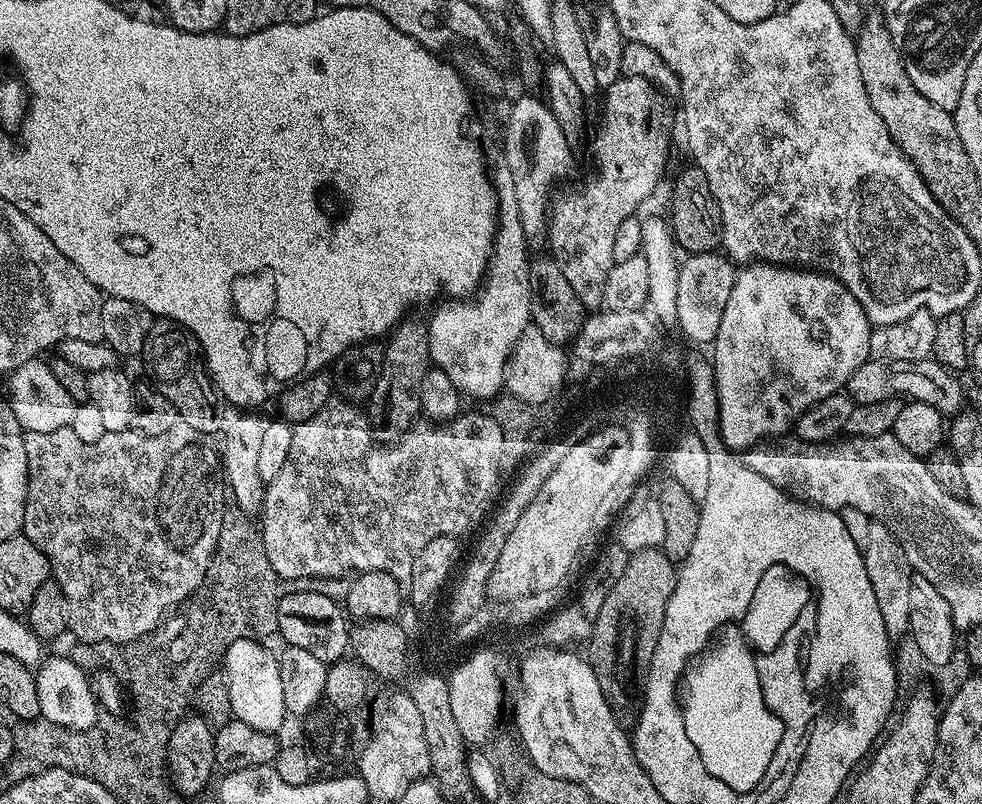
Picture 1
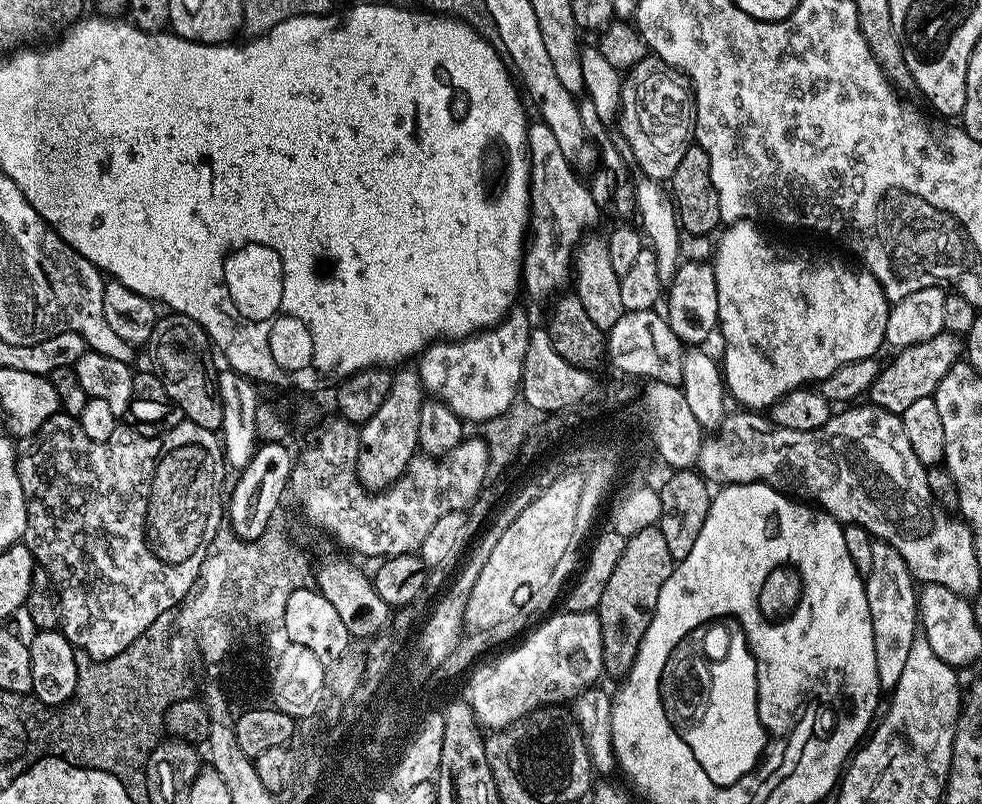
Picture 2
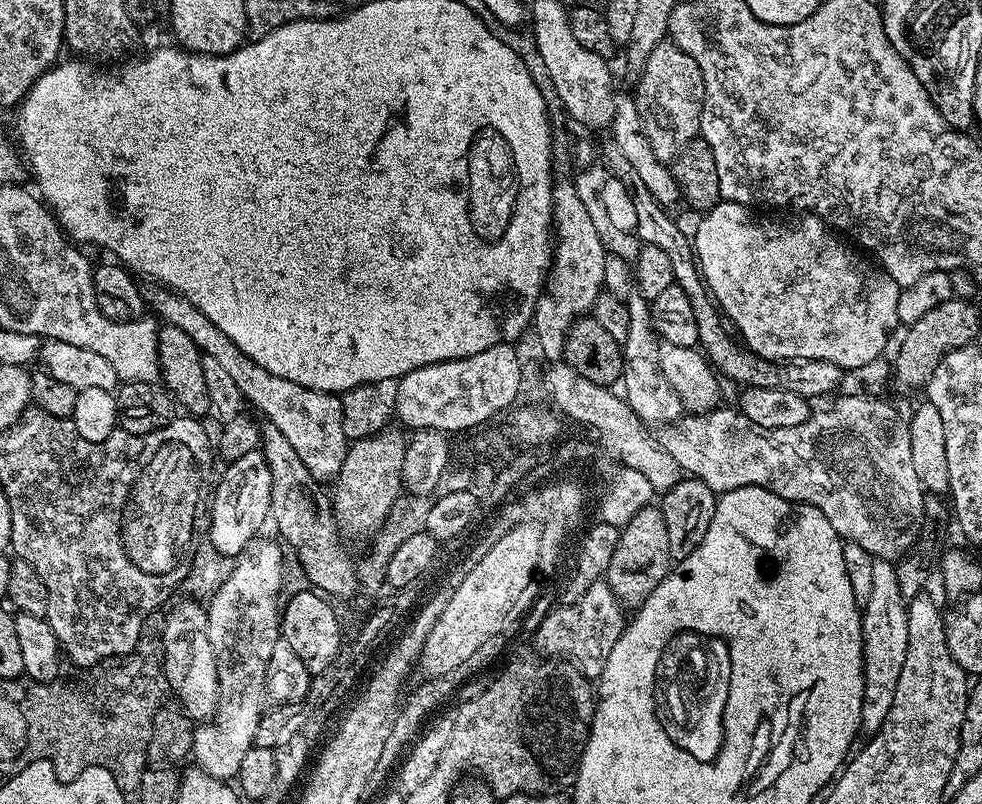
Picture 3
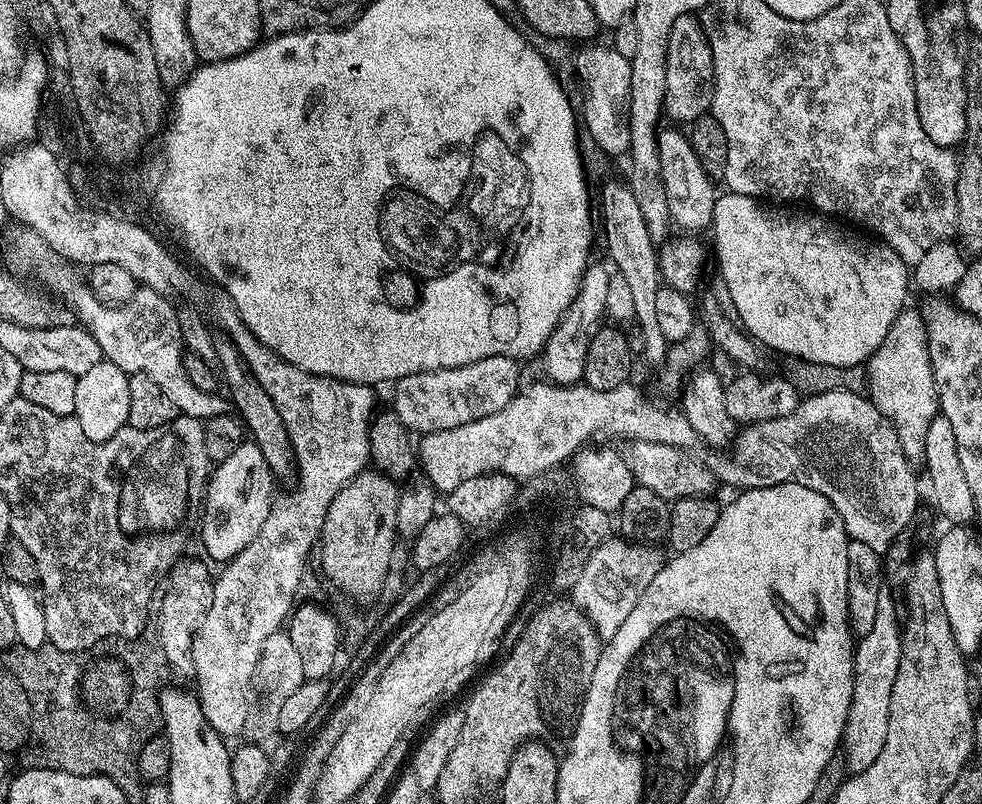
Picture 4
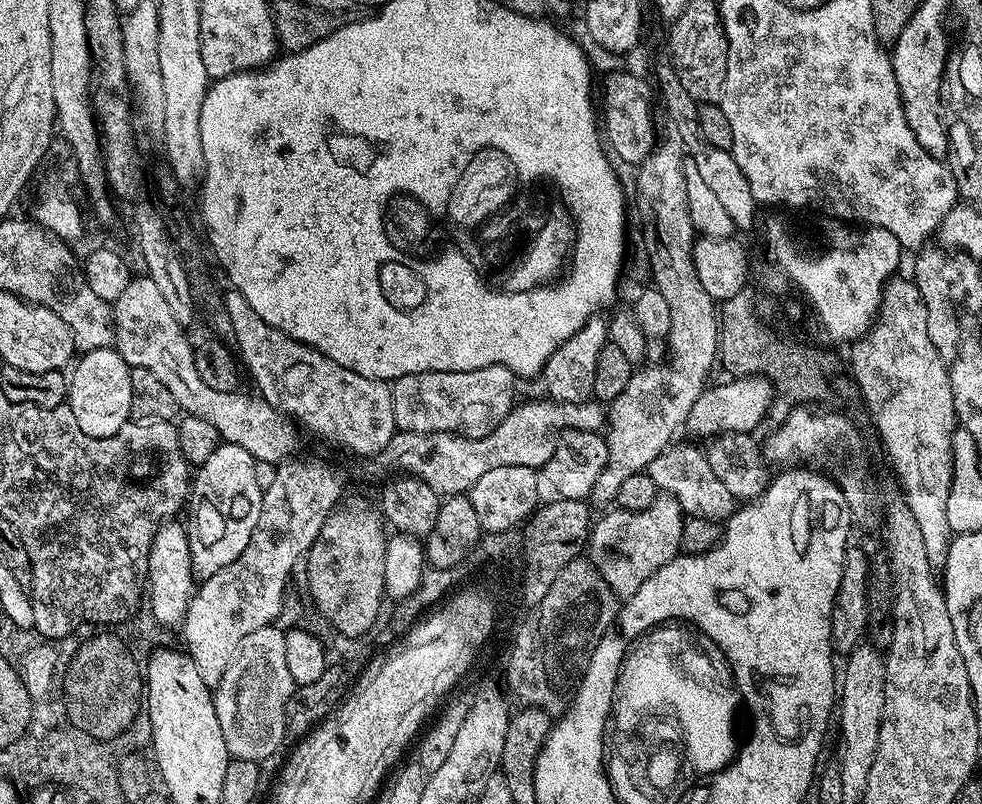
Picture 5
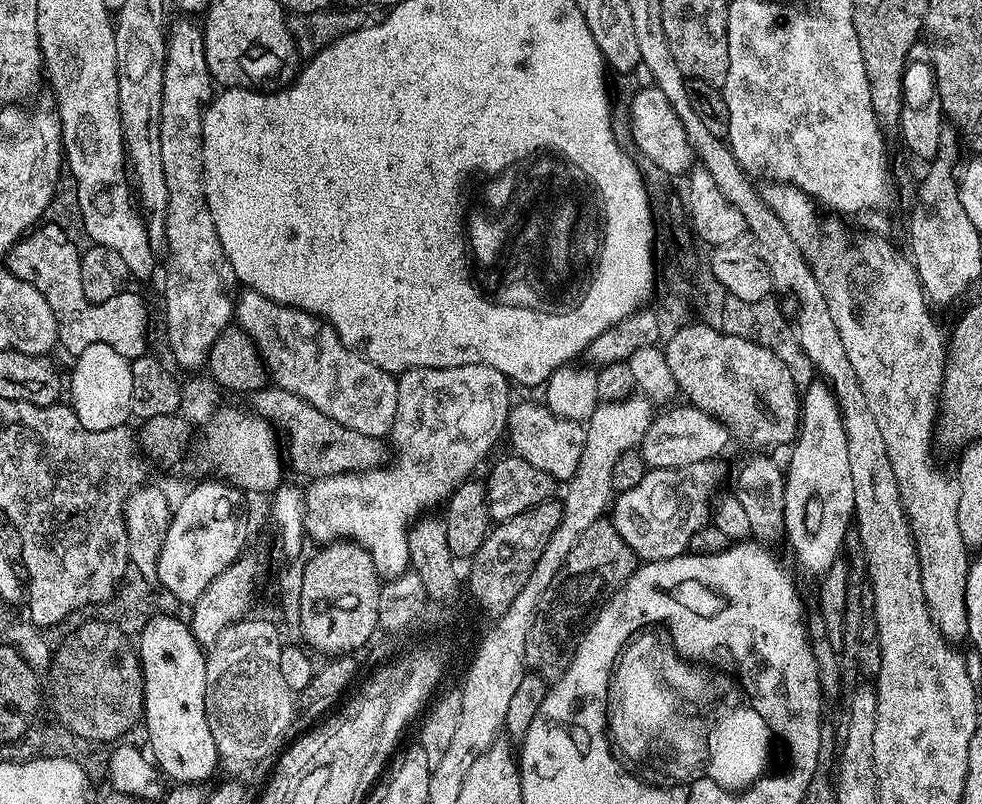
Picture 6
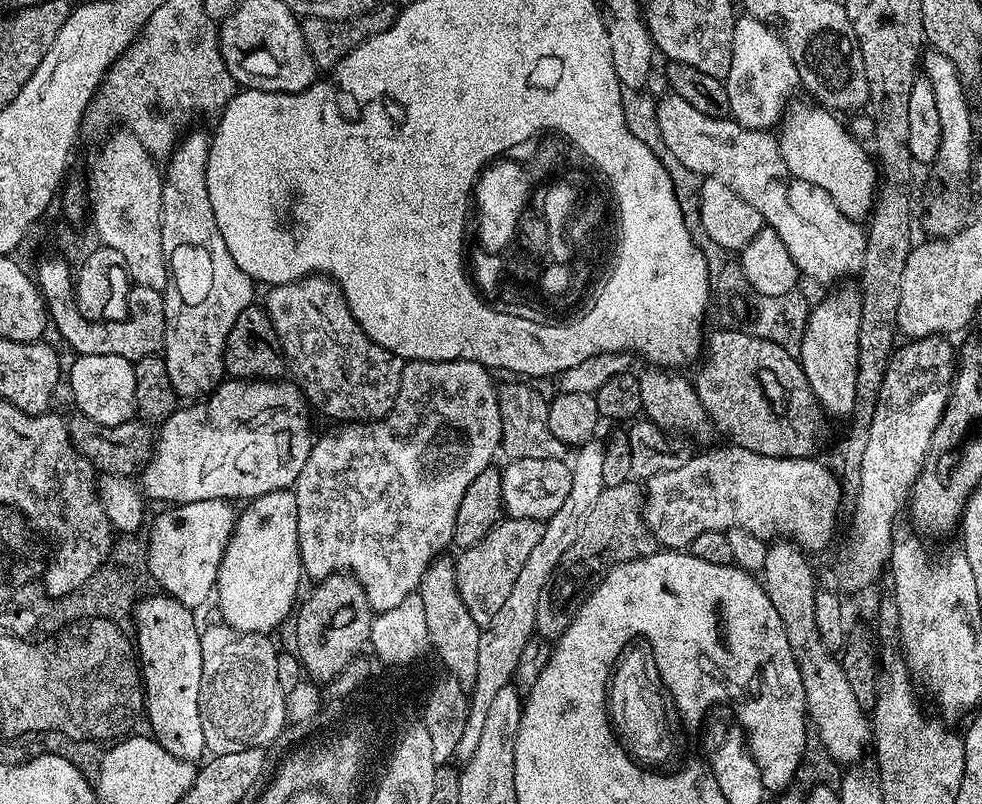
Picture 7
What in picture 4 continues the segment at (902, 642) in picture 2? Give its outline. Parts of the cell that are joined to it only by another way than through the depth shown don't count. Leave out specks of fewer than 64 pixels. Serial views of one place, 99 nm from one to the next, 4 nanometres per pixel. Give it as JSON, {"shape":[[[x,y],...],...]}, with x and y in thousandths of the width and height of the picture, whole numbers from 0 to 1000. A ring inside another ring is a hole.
{"shape":[[[907,735],[894,739],[894,765],[885,786],[875,792],[868,812],[870,823],[870,863],[864,873],[864,892],[857,922],[857,945],[864,949],[864,960],[871,963],[887,953],[898,928],[902,928],[902,908],[906,908],[906,863],[910,843],[914,843],[914,823],[919,823],[919,771],[912,767],[912,751]]]}

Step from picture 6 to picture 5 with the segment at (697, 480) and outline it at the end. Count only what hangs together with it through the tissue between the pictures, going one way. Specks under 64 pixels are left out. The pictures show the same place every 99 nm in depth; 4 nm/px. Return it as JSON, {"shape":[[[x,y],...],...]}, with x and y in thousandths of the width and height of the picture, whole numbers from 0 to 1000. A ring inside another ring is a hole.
{"shape":[[[669,616],[667,624],[658,634],[643,637],[636,632],[628,631],[627,637],[619,637],[615,643],[608,646],[601,658],[601,688],[611,719],[631,744],[643,744],[647,736],[652,735],[655,726],[660,725],[668,710],[677,706],[684,697],[693,690],[692,675],[695,674],[695,654],[699,642],[692,634],[692,626],[682,616]]]}

